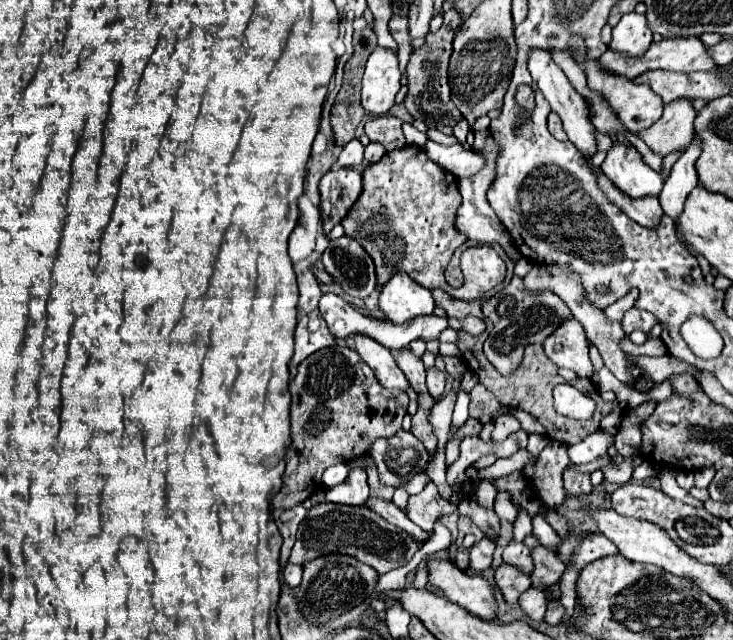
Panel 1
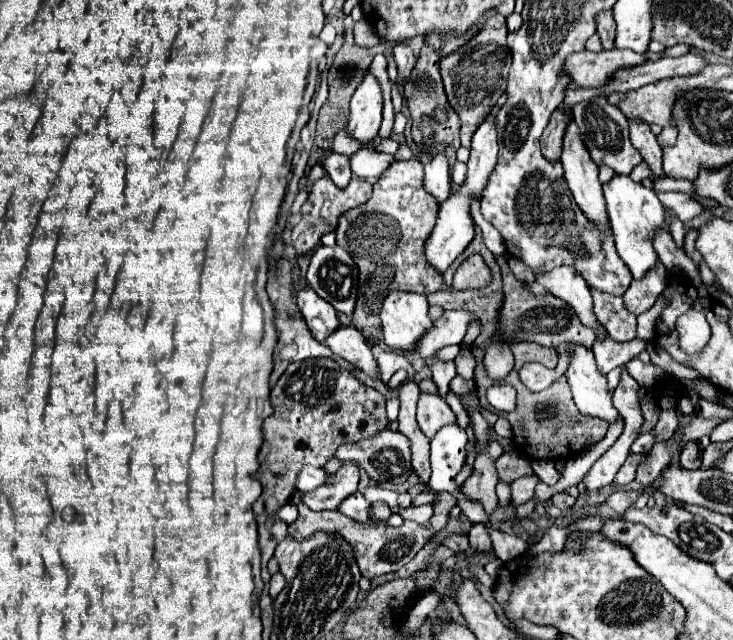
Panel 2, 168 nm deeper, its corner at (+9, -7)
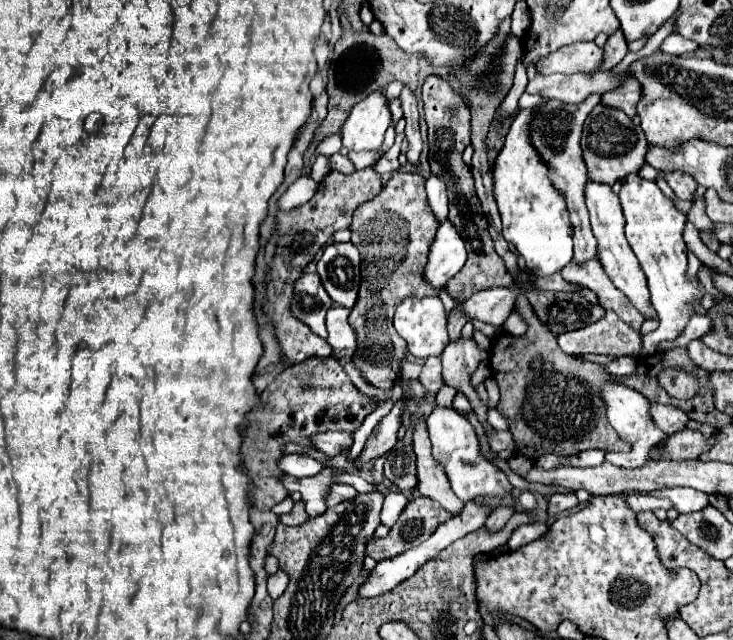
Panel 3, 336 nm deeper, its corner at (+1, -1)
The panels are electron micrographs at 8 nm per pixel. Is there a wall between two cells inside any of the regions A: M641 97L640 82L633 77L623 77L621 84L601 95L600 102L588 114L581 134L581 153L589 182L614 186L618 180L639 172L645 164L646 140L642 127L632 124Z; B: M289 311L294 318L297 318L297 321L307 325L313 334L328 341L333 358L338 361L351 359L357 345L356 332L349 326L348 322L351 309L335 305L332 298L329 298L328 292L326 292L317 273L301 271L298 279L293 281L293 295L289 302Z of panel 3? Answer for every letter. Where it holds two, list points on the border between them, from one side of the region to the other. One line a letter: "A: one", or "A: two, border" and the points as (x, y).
A: two, border (598, 103), (619, 109), (630, 118)
B: two, border (334, 305), (324, 314), (327, 339)

